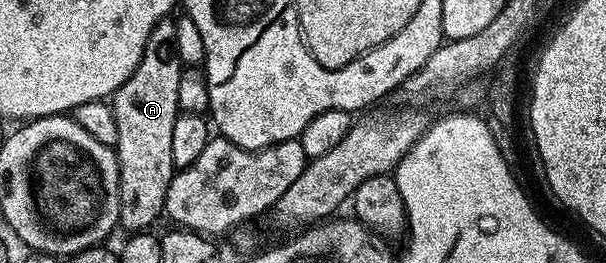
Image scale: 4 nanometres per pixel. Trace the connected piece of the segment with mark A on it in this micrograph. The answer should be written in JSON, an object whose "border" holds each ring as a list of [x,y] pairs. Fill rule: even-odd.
{"border":[[[164,20],[156,24],[144,56],[132,72],[132,76],[112,96],[116,124],[120,128],[116,153],[118,167],[121,168],[120,216],[118,225],[126,232],[146,232],[166,209],[168,188],[172,184],[176,167],[172,160],[172,128],[178,115],[180,96],[180,76],[184,69],[182,58],[178,55],[180,39],[176,36],[173,21]]]}

